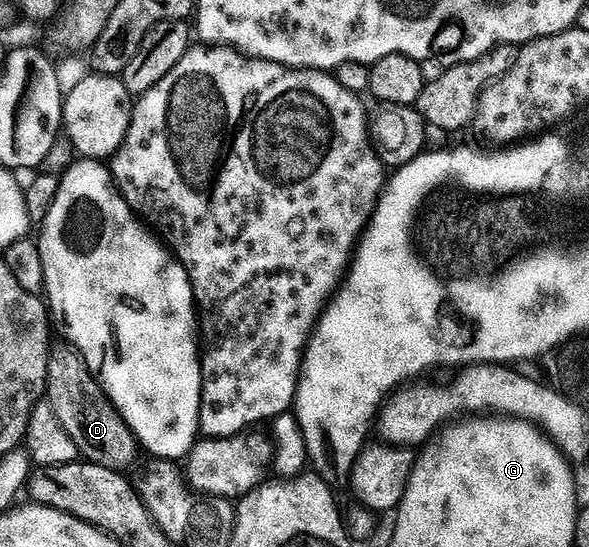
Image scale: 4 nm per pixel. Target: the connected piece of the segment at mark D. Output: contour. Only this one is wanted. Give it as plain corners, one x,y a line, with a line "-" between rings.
55,344
51,347
45,395
52,402
60,428
69,434
78,453
86,461
110,470
126,471
126,466
141,454
139,439
108,398
98,377
88,370
79,351
74,345
66,345

